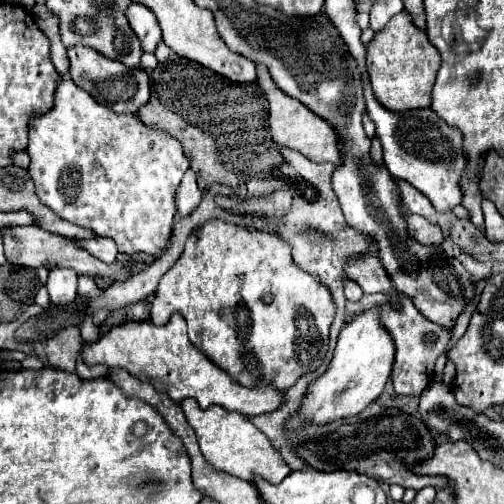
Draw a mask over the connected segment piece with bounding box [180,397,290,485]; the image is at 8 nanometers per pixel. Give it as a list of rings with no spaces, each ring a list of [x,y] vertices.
[[[190,397],[184,399],[180,403],[180,407],[182,407],[190,427],[194,429],[194,433],[198,437],[198,445],[202,449],[204,459],[216,471],[236,475],[244,481],[252,481],[254,477],[262,477],[274,485],[280,483],[290,473],[288,465],[280,457],[280,453],[270,445],[268,437],[260,429],[256,429],[250,423],[250,419],[244,417],[242,413],[232,413],[232,411],[220,409],[220,405],[200,409],[200,405],[196,405],[196,401],[192,401]]]

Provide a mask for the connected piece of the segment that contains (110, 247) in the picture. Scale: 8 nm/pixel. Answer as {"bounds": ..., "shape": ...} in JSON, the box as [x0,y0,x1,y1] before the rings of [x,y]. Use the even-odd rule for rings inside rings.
{"bounds":[76,237,118,263],"shape":[[[94,237],[94,239],[88,239],[88,241],[76,241],[76,245],[88,249],[94,257],[100,257],[100,261],[104,261],[104,263],[112,263],[118,257],[116,243],[112,239],[106,239],[106,237]]]}

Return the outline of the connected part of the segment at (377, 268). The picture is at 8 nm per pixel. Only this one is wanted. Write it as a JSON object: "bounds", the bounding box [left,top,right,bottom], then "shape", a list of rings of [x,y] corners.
{"bounds":[344,253,398,305],"shape":[[[368,253],[368,257],[360,257],[360,261],[348,261],[348,269],[344,271],[348,273],[350,279],[354,279],[362,287],[362,291],[366,293],[384,291],[390,295],[388,301],[392,305],[398,305],[398,295],[392,291],[390,277],[376,255]]]}

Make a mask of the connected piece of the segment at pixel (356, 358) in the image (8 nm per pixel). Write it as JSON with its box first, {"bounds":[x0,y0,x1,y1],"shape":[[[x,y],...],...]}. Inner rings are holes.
{"bounds":[284,309,394,435],"shape":[[[370,309],[368,313],[356,317],[352,323],[344,325],[344,329],[338,335],[334,357],[328,369],[308,385],[300,409],[292,413],[284,423],[284,433],[292,435],[308,425],[326,425],[336,419],[354,417],[362,413],[382,393],[390,377],[392,363],[394,363],[394,343],[386,333],[386,329],[380,325],[376,309]]]}

